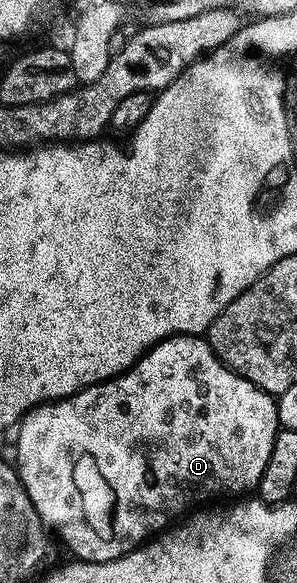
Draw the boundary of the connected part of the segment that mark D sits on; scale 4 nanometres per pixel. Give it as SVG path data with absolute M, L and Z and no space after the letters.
M170 335L158 342L155 347L151 347L130 370L115 375L113 379L105 379L102 383L85 387L83 391L77 391L67 399L55 399L28 412L17 428L16 466L20 481L24 481L28 497L32 497L36 513L59 540L62 538L70 546L70 551L74 554L71 556L84 563L103 563L119 559L129 551L141 547L143 543L165 532L175 521L193 512L199 505L209 504L206 503L209 499L222 499L225 495L242 497L253 492L264 473L265 466L268 465L268 459L272 457L273 445L279 430L278 404L275 396L261 391L259 387L252 385L252 381L240 377L235 371L223 365L214 356L213 349L202 335Z

